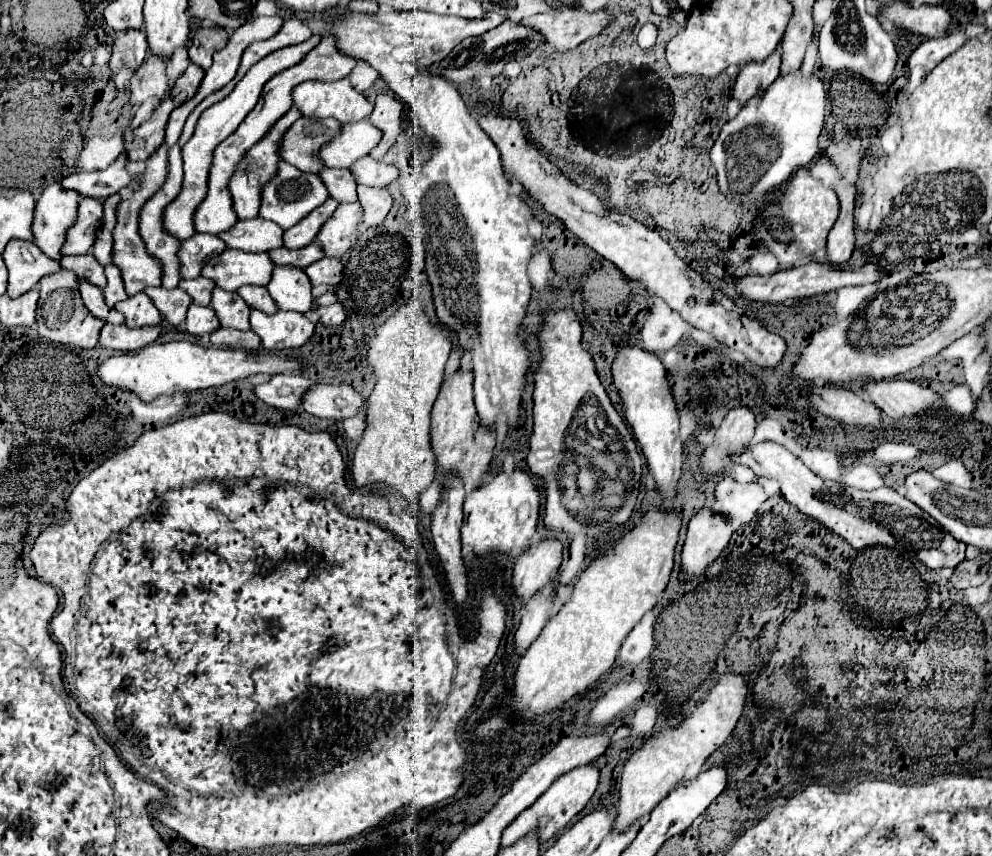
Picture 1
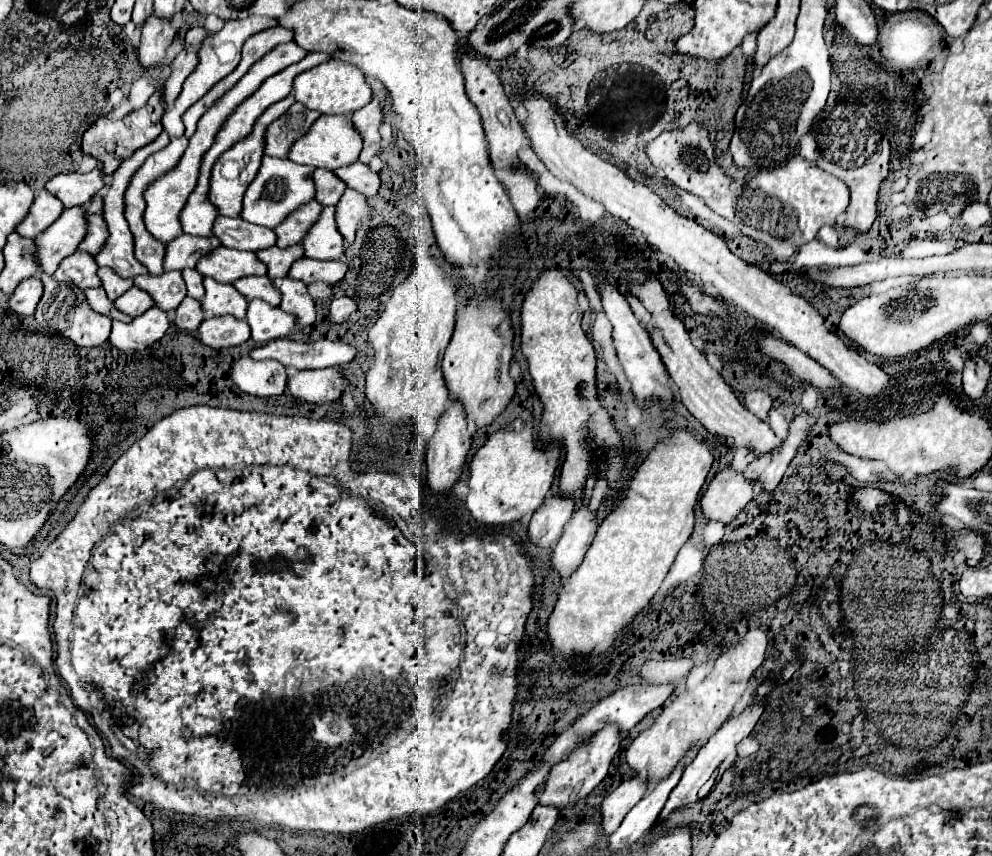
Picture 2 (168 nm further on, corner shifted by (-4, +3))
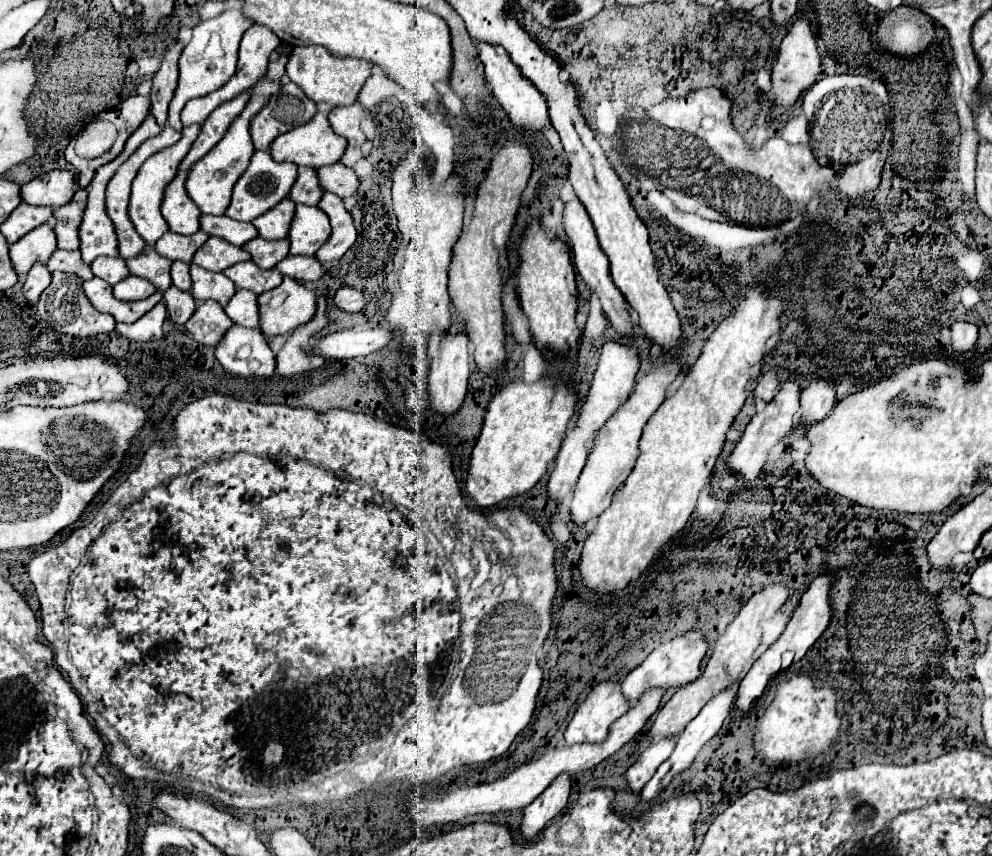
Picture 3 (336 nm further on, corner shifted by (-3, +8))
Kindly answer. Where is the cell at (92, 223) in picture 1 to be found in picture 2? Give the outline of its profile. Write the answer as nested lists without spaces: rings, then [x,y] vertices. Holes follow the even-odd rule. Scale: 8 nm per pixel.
[[[86,206],[64,210],[52,226],[48,226],[40,236],[34,238],[34,258],[40,266],[40,272],[52,276],[62,258],[78,250],[78,244],[84,240],[88,226],[84,208]]]

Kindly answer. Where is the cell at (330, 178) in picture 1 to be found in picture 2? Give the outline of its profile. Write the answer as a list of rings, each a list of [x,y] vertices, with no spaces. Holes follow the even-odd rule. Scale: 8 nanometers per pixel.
[[[314,170],[312,178],[314,178],[314,186],[316,186],[316,196],[314,196],[314,200],[316,200],[318,204],[322,204],[322,206],[334,206],[334,204],[340,200],[342,192],[346,190],[344,182],[338,180],[338,178],[336,178],[332,172],[328,172],[328,170]]]

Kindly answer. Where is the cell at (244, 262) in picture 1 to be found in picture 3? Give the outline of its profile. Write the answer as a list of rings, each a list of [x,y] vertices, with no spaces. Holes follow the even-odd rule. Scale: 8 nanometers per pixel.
[[[211,237],[205,245],[197,249],[193,263],[207,271],[225,271],[227,267],[249,259],[251,255],[247,255],[247,251],[243,251],[241,247],[235,247],[221,237]]]

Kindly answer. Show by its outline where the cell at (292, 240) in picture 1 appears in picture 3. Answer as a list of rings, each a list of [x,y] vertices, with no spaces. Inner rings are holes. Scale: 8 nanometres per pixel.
[[[287,197],[277,207],[269,209],[261,217],[257,217],[253,221],[253,225],[257,227],[257,231],[263,239],[275,241],[275,239],[285,239],[287,237],[289,223],[293,221],[293,217],[295,217],[295,201]]]

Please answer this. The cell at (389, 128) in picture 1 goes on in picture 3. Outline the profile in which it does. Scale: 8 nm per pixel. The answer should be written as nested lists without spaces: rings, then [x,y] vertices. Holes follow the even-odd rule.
[[[353,103],[347,107],[335,107],[329,115],[329,123],[331,123],[333,131],[343,135],[349,141],[347,151],[341,159],[341,163],[345,163],[347,167],[353,167],[363,157],[361,145],[367,141],[367,137],[361,131],[361,121],[365,117],[367,117],[367,111],[359,103]]]

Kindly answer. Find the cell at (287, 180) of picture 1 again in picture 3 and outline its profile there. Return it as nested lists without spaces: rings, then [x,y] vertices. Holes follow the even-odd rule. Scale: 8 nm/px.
[[[255,151],[247,171],[243,173],[243,177],[239,177],[239,181],[233,187],[233,199],[231,199],[231,205],[225,211],[225,215],[235,221],[257,219],[259,215],[267,213],[269,209],[273,209],[279,201],[283,201],[289,195],[295,179],[297,179],[295,163],[285,163],[285,161],[277,163],[267,151]]]

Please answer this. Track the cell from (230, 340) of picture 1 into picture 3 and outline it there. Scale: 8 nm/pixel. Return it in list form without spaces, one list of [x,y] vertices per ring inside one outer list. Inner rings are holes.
[[[215,301],[201,303],[193,313],[193,317],[189,319],[189,323],[185,323],[185,327],[189,327],[189,333],[197,343],[213,345],[213,347],[225,337],[225,333],[233,325],[235,323],[227,317],[223,307]]]

